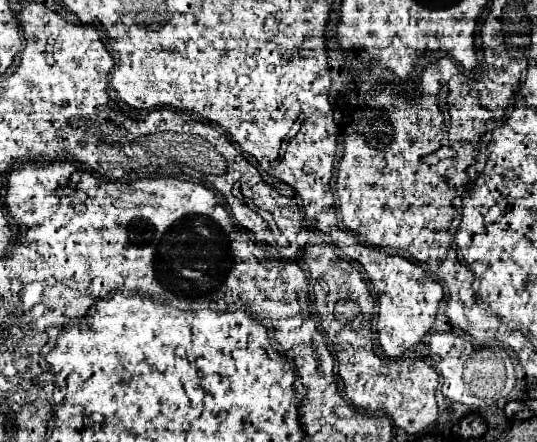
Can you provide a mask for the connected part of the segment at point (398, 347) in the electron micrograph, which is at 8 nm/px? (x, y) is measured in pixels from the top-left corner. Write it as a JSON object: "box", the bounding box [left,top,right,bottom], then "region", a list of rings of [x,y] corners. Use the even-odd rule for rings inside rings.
{"box":[358,252,444,358],"region":[[[362,252],[358,260],[374,290],[378,292],[378,338],[380,346],[386,356],[398,358],[414,344],[418,344],[432,328],[434,318],[438,314],[440,300],[444,298],[442,284],[436,282],[422,266],[410,262],[398,254],[384,254],[384,252]]]}

